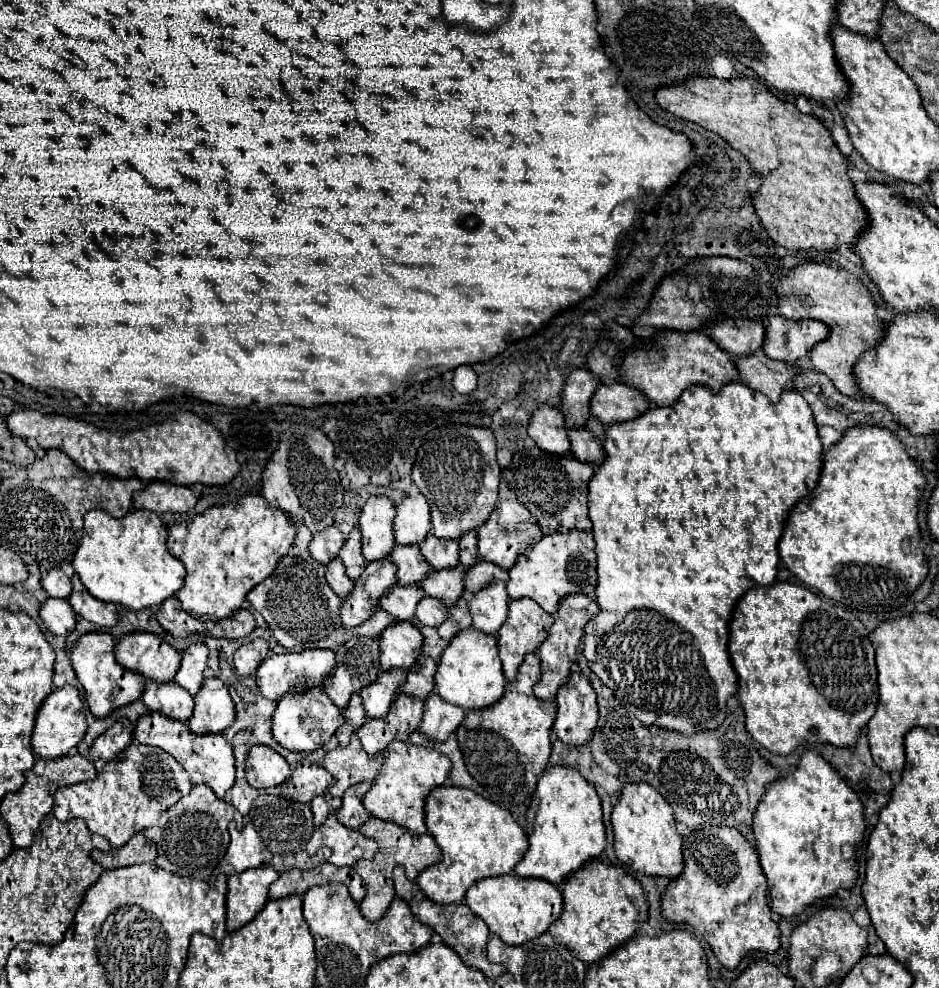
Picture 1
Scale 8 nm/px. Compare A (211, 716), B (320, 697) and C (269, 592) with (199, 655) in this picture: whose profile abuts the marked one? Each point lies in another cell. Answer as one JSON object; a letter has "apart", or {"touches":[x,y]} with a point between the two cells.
{"A":{"touches":[200,685]},"B":"apart","C":"apart"}

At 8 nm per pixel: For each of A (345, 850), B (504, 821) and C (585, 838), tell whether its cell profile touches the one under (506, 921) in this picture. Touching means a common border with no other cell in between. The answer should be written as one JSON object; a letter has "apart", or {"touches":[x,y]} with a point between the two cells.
{"A":"apart","B":{"touches":[484,877]},"C":{"touches":[537,878]}}

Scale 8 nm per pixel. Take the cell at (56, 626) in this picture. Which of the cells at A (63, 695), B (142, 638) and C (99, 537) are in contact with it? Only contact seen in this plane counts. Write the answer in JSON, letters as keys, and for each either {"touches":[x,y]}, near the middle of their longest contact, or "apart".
{"A":"apart","B":"apart","C":"apart"}

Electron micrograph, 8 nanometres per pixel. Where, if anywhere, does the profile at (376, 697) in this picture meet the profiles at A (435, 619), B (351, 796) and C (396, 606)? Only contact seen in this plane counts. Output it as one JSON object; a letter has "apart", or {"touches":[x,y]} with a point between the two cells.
{"A":"apart","B":"apart","C":"apart"}

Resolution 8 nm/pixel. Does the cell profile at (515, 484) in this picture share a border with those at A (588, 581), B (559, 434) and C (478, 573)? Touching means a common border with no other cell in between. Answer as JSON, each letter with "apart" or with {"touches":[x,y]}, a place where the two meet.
{"A":{"touches":[567,529]},"B":{"touches":[550,451]},"C":"apart"}

